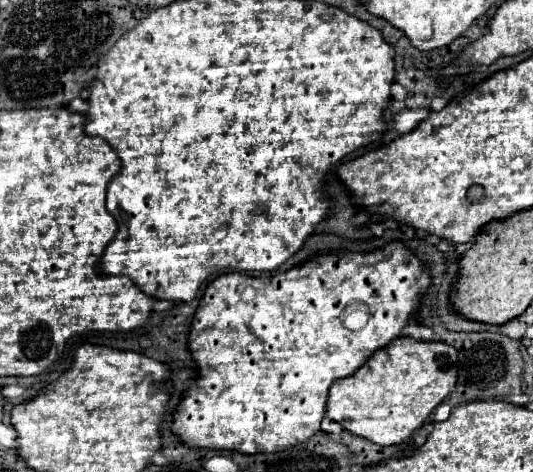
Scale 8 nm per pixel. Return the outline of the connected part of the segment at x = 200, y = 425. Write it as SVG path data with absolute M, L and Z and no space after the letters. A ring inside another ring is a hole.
M389 242L379 250L373 252L337 252L337 254L321 254L305 264L293 266L291 270L285 272L277 272L273 276L247 276L247 274L239 274L239 272L229 272L229 274L221 274L217 276L205 290L199 308L195 312L195 320L193 320L193 328L189 334L189 348L193 352L195 362L199 364L199 378L195 382L195 386L191 386L185 394L185 398L181 400L181 404L177 406L175 414L173 414L173 432L191 448L209 448L209 450L237 450L243 454L257 454L257 452L277 452L277 450L285 450L289 446L295 446L297 442L305 442L309 440L313 434L317 434L321 430L321 420L325 416L325 402L327 402L327 392L329 386L339 380L339 378L347 378L353 372L357 372L373 354L375 350L381 350L383 346L387 346L389 342L393 342L395 338L401 336L403 328L409 324L411 316L417 314L421 298L425 296L427 288L431 286L431 268L415 256L415 252L411 252L403 242ZM355 302L363 302L369 306L369 322L365 328L361 330L349 330L343 326L343 312L349 304Z

